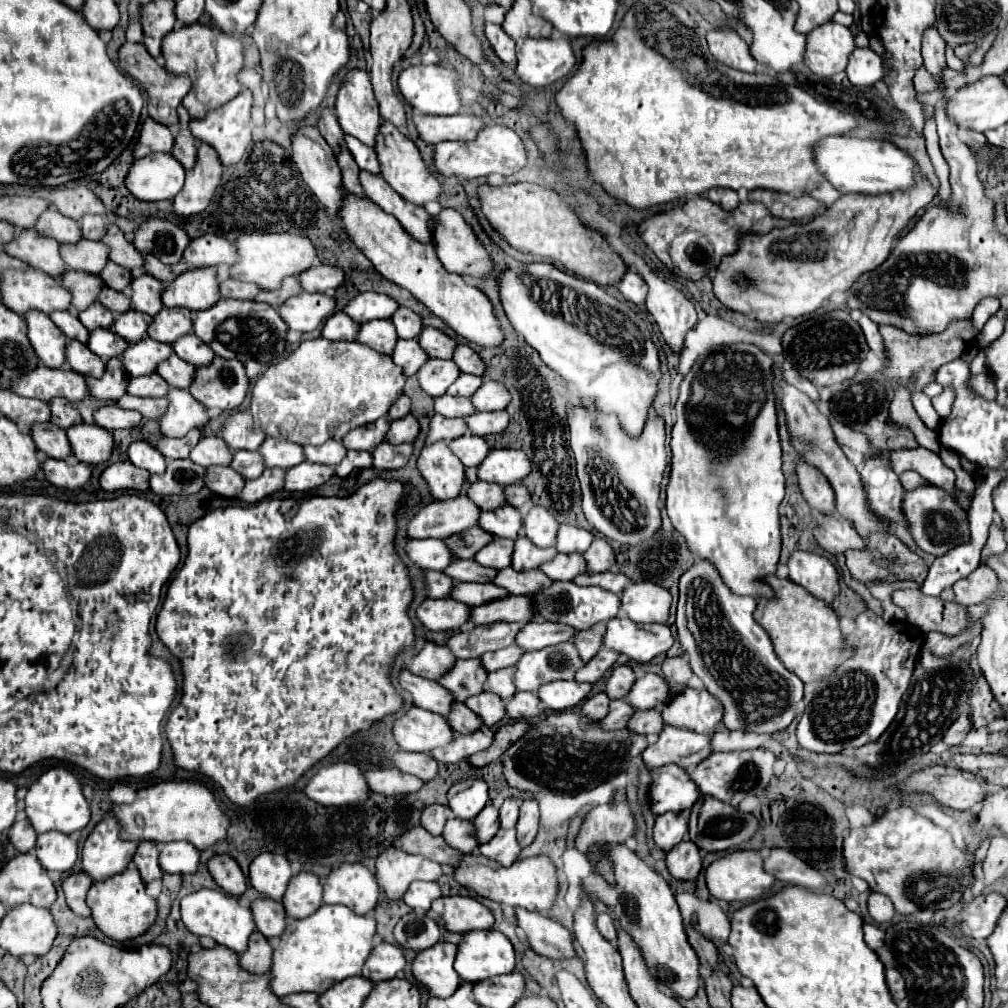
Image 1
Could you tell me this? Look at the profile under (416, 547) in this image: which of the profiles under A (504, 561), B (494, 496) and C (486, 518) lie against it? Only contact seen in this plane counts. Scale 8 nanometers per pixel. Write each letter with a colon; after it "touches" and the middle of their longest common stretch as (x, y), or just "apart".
A: apart
B: apart
C: apart

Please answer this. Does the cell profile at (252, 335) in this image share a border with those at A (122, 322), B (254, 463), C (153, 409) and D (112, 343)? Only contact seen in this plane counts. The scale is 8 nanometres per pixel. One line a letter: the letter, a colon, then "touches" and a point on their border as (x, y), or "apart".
A: apart
B: apart
C: apart
D: apart

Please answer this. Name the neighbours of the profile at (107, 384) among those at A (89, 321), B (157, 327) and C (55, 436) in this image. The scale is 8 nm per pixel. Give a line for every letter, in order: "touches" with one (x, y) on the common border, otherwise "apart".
A: apart
B: apart
C: apart

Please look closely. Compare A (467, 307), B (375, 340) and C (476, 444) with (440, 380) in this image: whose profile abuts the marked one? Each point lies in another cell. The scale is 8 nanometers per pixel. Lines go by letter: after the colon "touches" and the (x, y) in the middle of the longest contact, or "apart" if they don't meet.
A: apart
B: apart
C: apart

